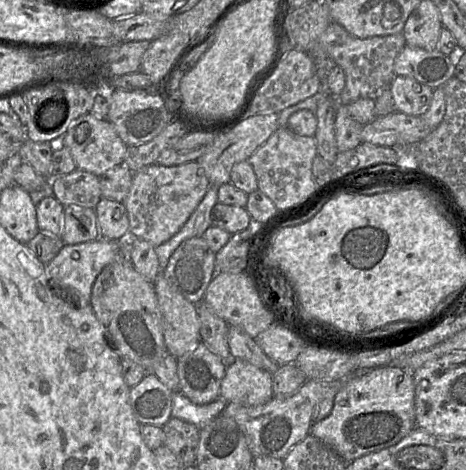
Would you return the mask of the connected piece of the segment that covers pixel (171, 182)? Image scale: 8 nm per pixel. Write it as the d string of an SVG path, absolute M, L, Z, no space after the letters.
M197 162L178 166L153 164L134 172L130 192L122 204L129 217L129 237L159 246L173 237L197 208L210 182Z

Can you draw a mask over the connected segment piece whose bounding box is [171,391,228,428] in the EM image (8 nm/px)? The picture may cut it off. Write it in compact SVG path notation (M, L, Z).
M173 391L172 402L171 418L184 420L199 428L218 417L228 404L219 397L211 403L198 405L180 391Z

